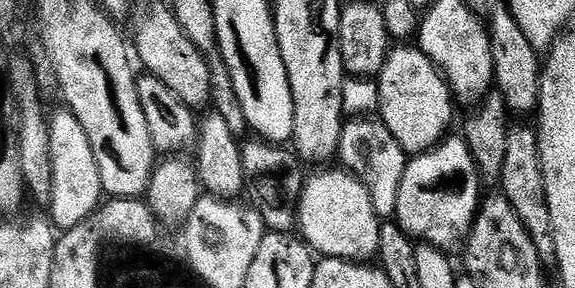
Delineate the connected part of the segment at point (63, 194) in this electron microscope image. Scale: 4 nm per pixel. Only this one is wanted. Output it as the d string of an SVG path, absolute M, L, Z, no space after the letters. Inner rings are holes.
M61 109L48 119L48 156L49 156L49 183L52 189L50 193L50 219L55 228L65 231L74 228L81 220L92 213L101 202L104 192L101 187L101 176L98 175L97 163L94 160L94 153L90 149L90 141L82 125L73 113L67 109Z

